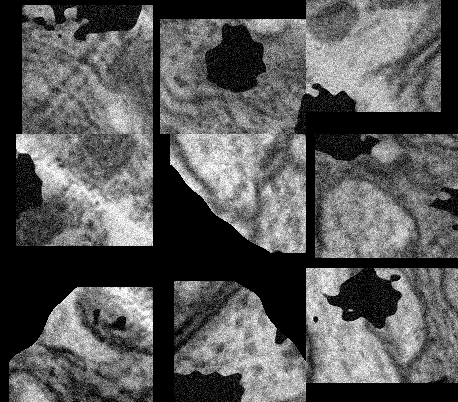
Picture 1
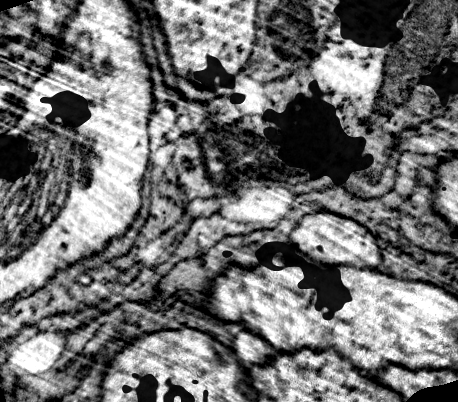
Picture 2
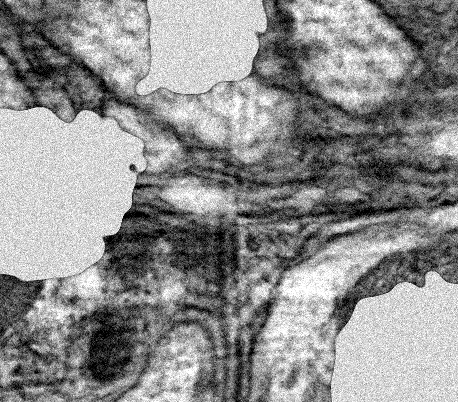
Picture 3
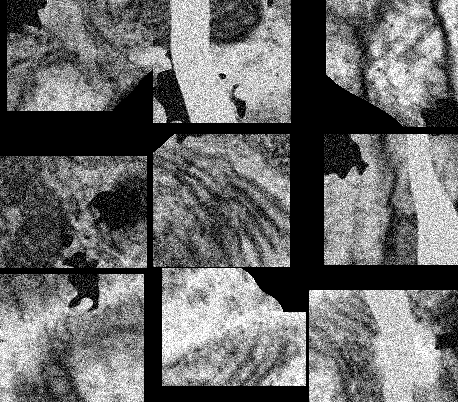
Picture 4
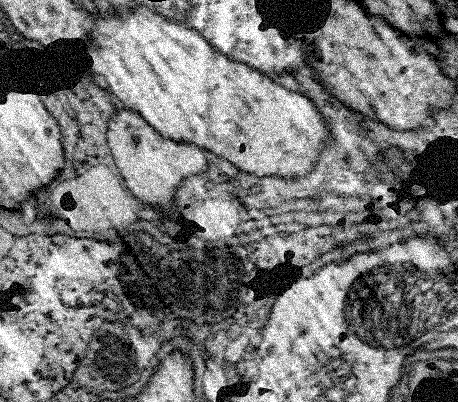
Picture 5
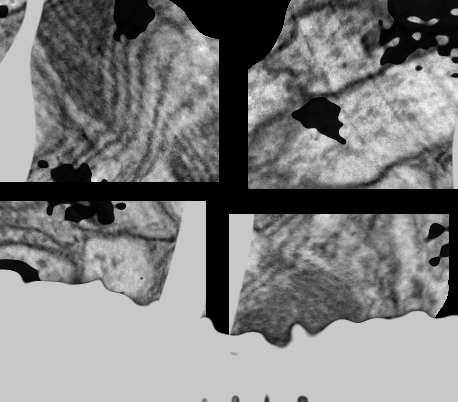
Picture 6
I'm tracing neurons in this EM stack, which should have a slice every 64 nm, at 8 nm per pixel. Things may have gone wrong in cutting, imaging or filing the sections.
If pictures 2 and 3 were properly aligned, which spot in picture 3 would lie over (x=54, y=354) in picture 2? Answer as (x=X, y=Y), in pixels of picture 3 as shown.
(x=436, y=133)

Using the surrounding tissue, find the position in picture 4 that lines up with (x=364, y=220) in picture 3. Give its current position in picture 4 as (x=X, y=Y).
(x=255, y=216)

